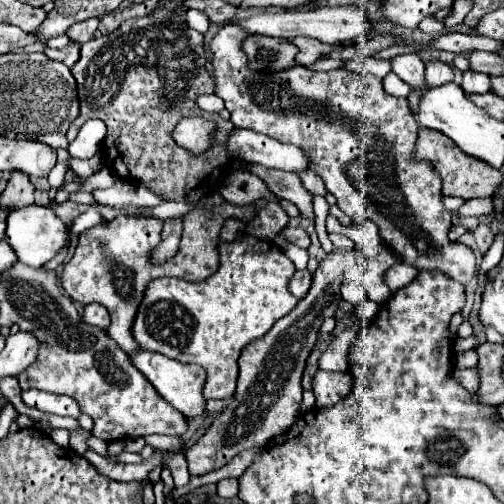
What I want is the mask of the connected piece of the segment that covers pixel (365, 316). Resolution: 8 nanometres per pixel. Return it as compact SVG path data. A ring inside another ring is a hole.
M365 300L363 302L358 303L355 306L355 315L358 319L363 319L365 322L369 322L369 320L373 320L379 310L379 304L375 304L373 300Z

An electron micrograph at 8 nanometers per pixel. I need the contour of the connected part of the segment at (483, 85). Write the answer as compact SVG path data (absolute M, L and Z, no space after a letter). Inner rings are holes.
M467 70L467 72L463 72L461 88L467 94L485 94L485 92L489 92L489 76L473 72L473 70Z

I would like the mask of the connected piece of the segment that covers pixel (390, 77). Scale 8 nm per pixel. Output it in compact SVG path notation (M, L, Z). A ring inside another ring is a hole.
M393 72L385 76L385 80L383 80L383 88L395 97L406 97L410 91L409 86L407 86L407 84L405 84L396 74L393 74Z

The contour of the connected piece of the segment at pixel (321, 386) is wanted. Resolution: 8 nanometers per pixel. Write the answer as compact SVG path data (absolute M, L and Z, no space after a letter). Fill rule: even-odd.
M317 372L313 378L315 406L327 408L353 392L353 376L349 372Z

